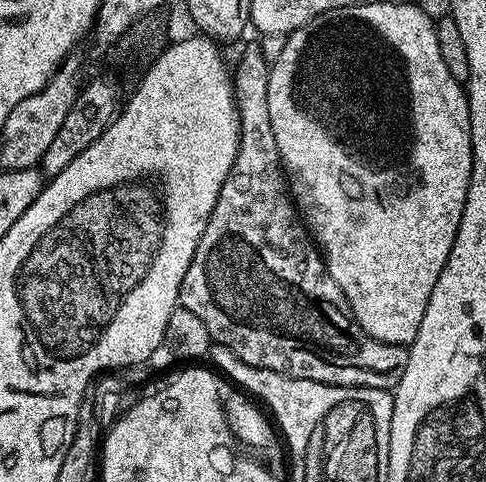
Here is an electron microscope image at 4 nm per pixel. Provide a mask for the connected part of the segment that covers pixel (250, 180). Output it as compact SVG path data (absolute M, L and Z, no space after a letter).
M246 47L242 56L238 59L238 68L235 66L232 71L234 81L234 103L238 106L238 124L240 125L240 145L236 153L236 161L230 170L230 176L224 181L220 189L220 197L212 209L212 217L196 245L196 253L192 257L192 265L188 265L188 273L184 273L182 288L178 294L179 304L184 309L196 313L204 326L208 328L211 340L214 343L224 345L253 367L260 369L272 369L276 373L284 373L288 377L307 379L308 381L320 381L337 387L375 387L390 391L398 386L400 377L404 377L404 369L408 365L409 350L400 344L386 344L382 340L376 340L364 331L360 324L354 319L350 311L349 303L345 299L340 287L329 275L326 262L323 259L318 247L311 235L306 230L302 219L299 216L298 208L288 190L288 180L282 170L282 158L276 149L276 136L272 133L272 117L268 117L268 77L270 76L270 63L262 56L258 47Z

